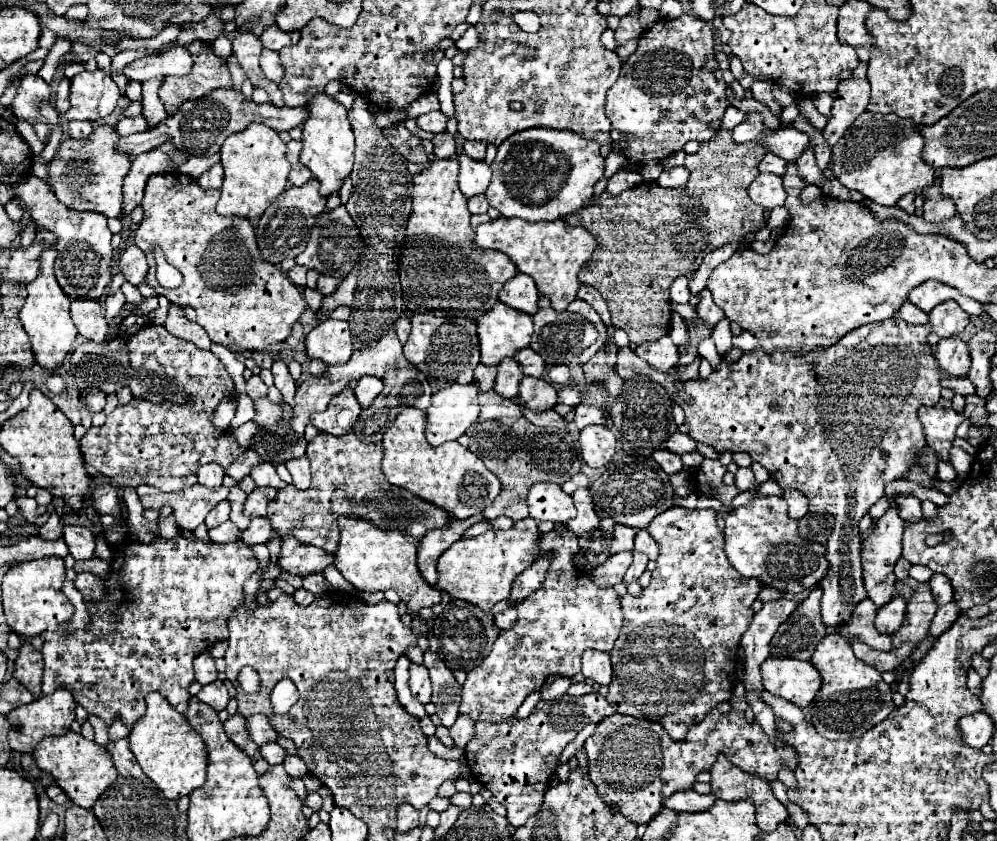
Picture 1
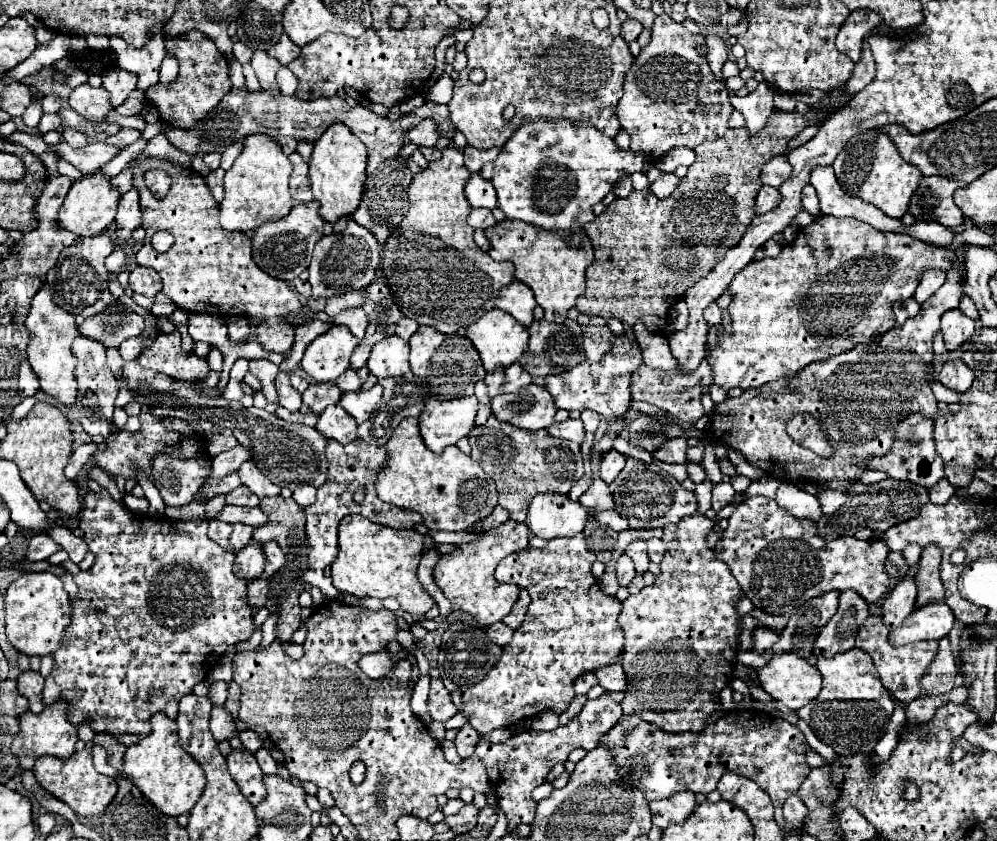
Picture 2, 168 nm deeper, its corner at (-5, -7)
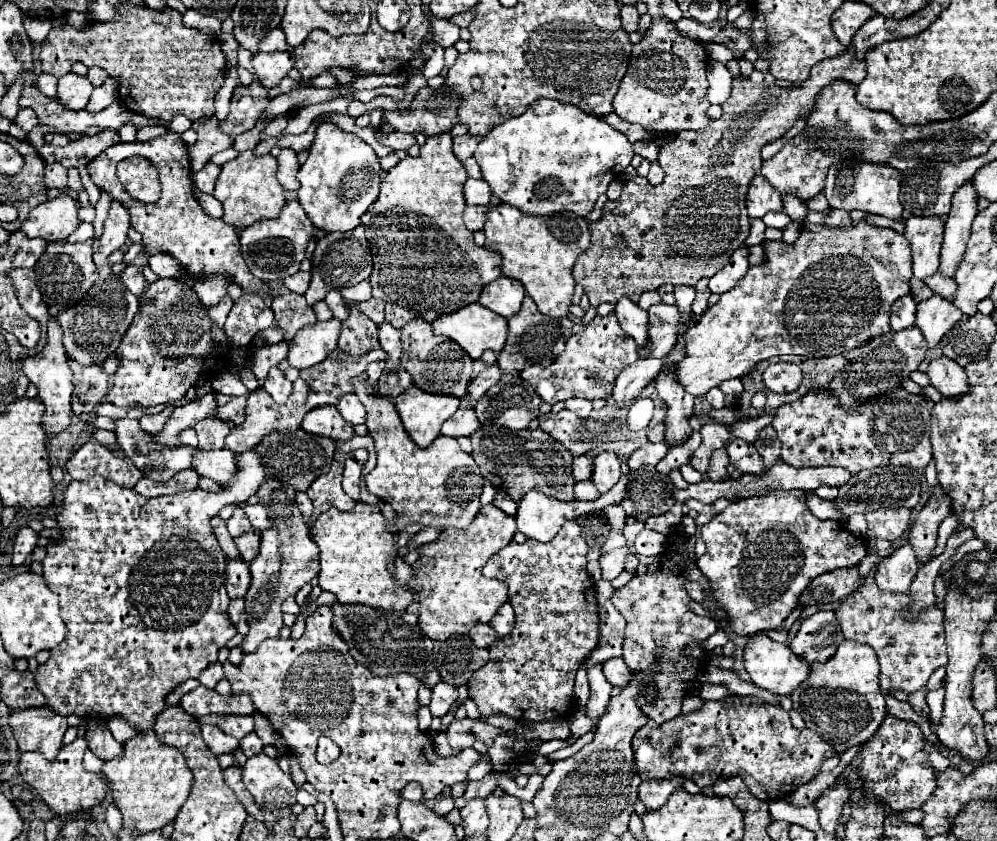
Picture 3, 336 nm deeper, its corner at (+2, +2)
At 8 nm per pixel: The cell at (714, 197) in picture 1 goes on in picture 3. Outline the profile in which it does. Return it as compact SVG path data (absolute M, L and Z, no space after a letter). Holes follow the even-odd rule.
M850 43L842 55L828 57L810 71L810 77L802 87L784 89L776 83L752 83L748 77L734 77L732 95L722 103L722 117L708 123L700 131L680 131L676 141L660 147L658 163L666 177L660 185L650 185L648 179L634 177L622 187L622 195L616 201L606 201L602 217L590 223L590 247L578 257L572 267L572 277L584 287L590 305L618 303L622 295L638 303L644 291L656 291L664 283L694 285L702 277L716 275L732 257L732 253L744 245L750 231L750 217L746 215L746 187L750 179L760 173L762 157L760 149L766 143L780 139L798 119L806 119L818 91L834 79L848 81L852 85L862 83L866 77L864 61L856 59L854 45Z

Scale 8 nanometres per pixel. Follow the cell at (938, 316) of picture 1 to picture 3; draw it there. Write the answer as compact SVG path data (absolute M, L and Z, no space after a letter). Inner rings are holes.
M932 295L930 299L918 303L916 327L922 331L928 347L936 347L944 333L950 331L962 317L962 311L958 311L948 299Z

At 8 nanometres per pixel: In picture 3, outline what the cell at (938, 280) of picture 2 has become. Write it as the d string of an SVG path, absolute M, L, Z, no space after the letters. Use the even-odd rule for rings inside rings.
M938 215L910 217L904 221L904 237L910 241L914 257L914 275L924 279L938 271L944 221Z

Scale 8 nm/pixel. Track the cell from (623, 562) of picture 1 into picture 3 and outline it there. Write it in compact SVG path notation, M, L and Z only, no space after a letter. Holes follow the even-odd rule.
M622 547L622 549L614 549L610 553L604 553L600 557L602 579L606 579L606 581L616 579L624 571L624 559L626 559L626 555L628 555L628 547Z

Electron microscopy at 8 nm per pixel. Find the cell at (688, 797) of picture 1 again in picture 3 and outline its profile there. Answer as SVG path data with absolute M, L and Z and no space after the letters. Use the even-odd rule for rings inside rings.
M660 779L660 781L642 781L638 787L638 799L646 805L646 809L654 811L662 807L668 795L682 785L682 779Z

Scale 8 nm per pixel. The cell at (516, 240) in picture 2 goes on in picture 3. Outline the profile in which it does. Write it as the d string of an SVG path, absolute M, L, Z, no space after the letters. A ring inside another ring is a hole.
M496 205L488 209L484 227L486 247L502 255L502 273L524 285L526 293L538 305L538 311L552 319L568 315L574 295L572 265L590 245L590 229L584 217L574 213L554 213L548 217L522 215L512 205Z

